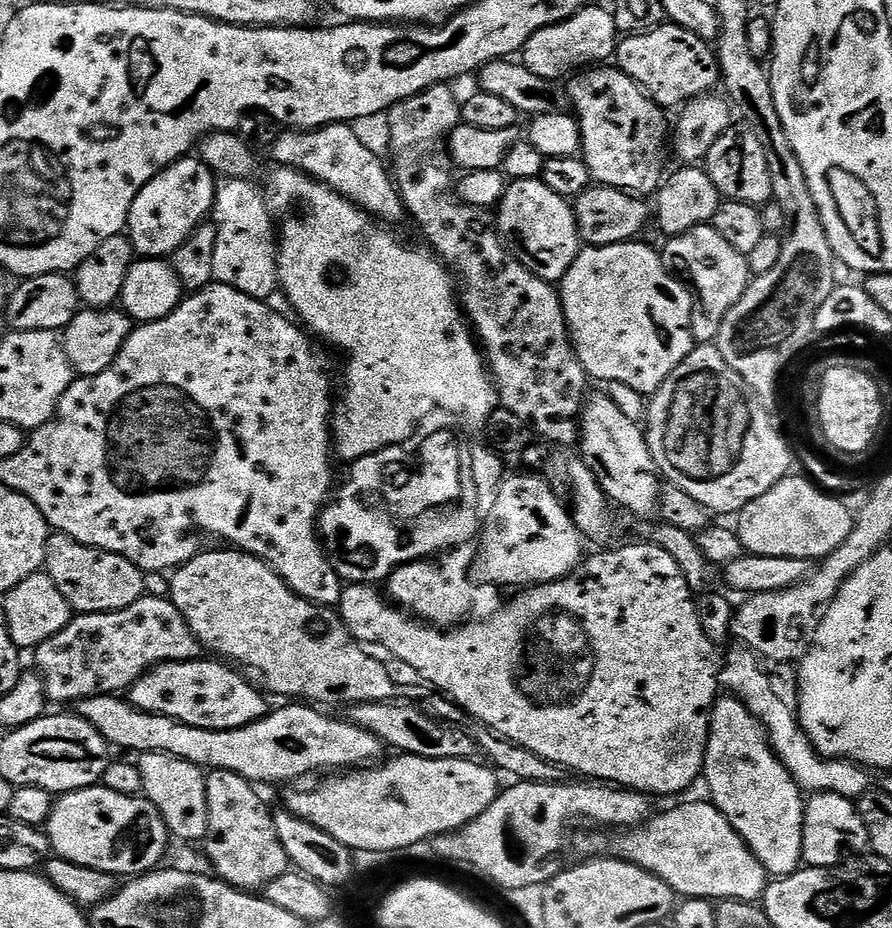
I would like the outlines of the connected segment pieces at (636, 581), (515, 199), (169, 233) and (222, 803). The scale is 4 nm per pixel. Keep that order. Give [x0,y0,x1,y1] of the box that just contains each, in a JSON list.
[[338,543,722,798],[494,179,582,280],[126,158,218,258],[202,770,290,890]]

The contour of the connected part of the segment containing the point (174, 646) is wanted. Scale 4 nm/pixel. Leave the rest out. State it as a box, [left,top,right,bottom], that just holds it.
[34,594,202,705]

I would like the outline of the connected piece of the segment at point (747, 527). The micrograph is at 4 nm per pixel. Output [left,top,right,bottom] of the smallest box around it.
[734,474,854,562]

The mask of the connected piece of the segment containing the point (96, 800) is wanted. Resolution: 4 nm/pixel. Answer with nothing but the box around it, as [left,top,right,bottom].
[50,786,170,878]

